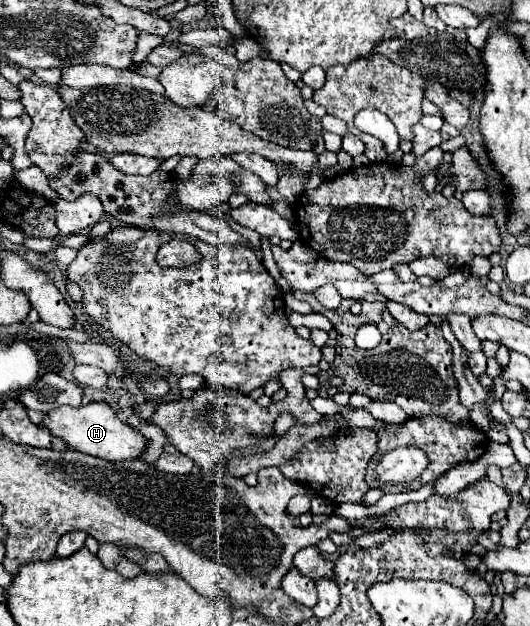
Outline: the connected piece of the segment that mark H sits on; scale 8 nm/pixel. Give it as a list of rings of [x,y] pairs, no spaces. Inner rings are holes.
[[[88,403],[82,407],[56,407],[50,413],[44,415],[40,427],[48,429],[54,437],[60,437],[68,449],[74,451],[82,451],[86,455],[92,457],[100,457],[106,461],[126,461],[126,459],[138,459],[142,455],[142,451],[146,449],[146,441],[144,437],[128,427],[126,423],[122,423],[116,415],[116,411],[106,405],[106,403]]]

